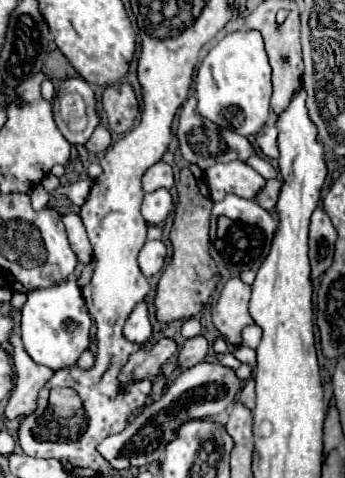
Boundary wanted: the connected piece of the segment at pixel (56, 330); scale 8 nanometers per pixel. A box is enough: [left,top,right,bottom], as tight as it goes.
[21,279,91,371]

